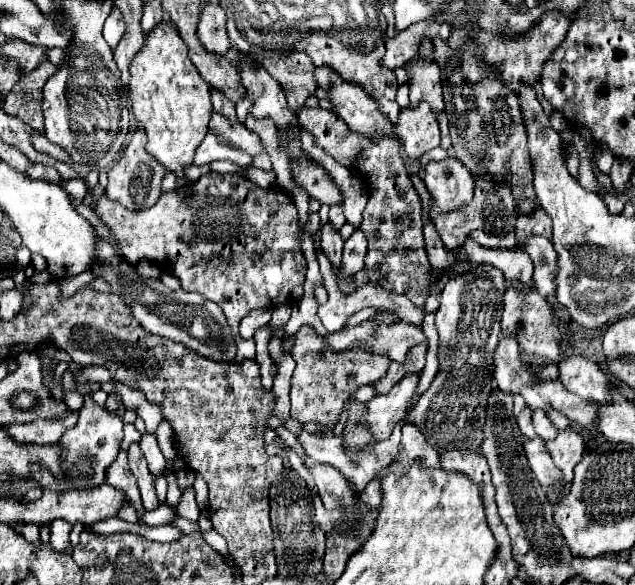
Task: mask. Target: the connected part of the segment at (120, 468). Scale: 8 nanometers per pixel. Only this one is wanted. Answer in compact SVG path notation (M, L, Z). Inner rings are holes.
M120 449L120 453L118 453L116 461L110 465L110 469L106 469L106 483L110 483L116 489L126 491L128 501L138 509L138 513L144 511L142 501L140 501L140 493L138 493L138 485L136 485L136 479L132 477L132 473L130 473L128 457L126 457L124 449Z

